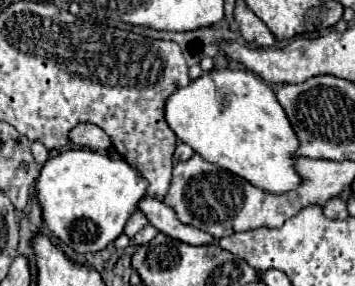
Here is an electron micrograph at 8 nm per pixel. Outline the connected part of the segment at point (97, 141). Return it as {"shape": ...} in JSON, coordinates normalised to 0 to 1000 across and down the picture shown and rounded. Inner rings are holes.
{"shape":[[[268,434],[211,441],[211,455],[200,455],[194,483],[223,517],[245,517],[245,524],[268,524],[268,531],[307,531],[313,524],[313,483]]]}

